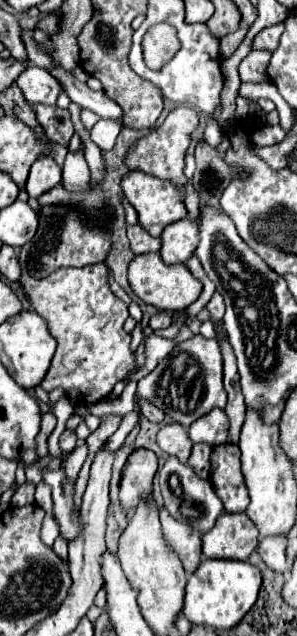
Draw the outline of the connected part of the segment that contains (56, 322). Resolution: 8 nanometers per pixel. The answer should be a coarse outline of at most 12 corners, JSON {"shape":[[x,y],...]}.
{"shape":[[100,262],[18,280],[58,342],[40,386],[84,408],[134,366]]}

